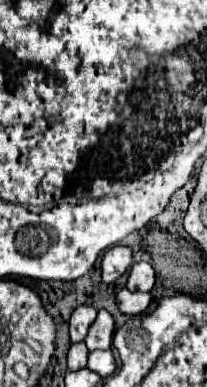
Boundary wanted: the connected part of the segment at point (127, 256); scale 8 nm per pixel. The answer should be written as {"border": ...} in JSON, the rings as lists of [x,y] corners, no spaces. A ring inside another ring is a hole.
{"border":[[[112,246],[102,256],[102,282],[116,282],[132,266],[132,250],[128,246]]]}

